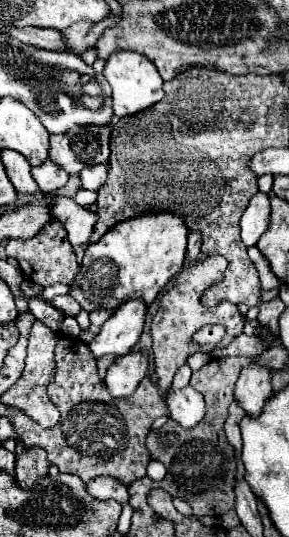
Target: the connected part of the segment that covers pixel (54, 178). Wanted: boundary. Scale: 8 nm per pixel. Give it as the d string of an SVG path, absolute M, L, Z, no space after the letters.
M46 160L42 166L32 168L32 176L38 182L42 194L54 194L68 182L68 174L58 170L58 166L54 166L50 160Z

